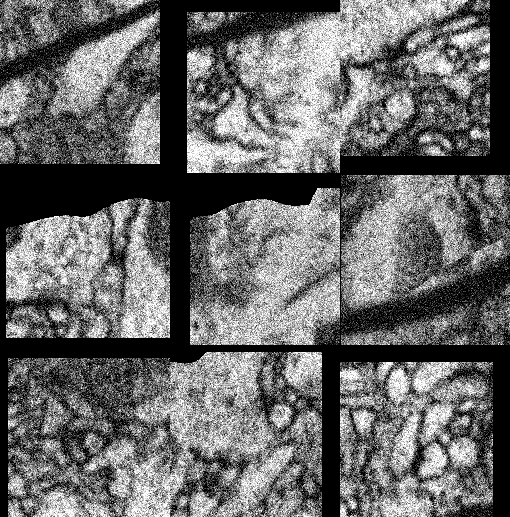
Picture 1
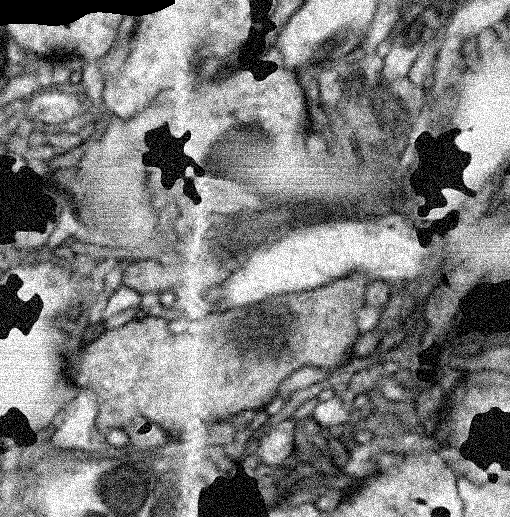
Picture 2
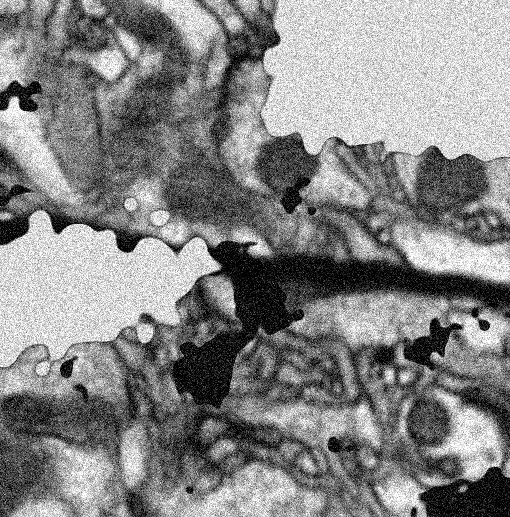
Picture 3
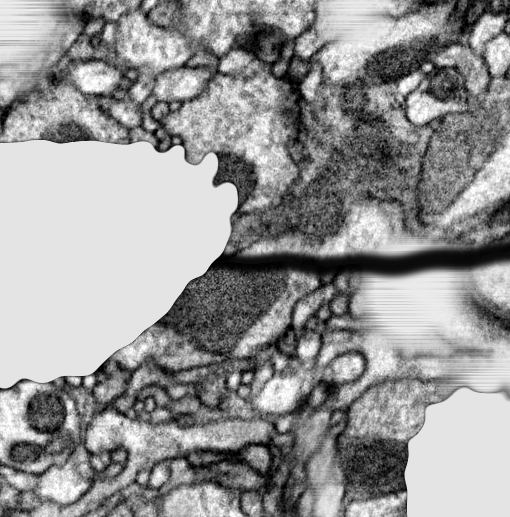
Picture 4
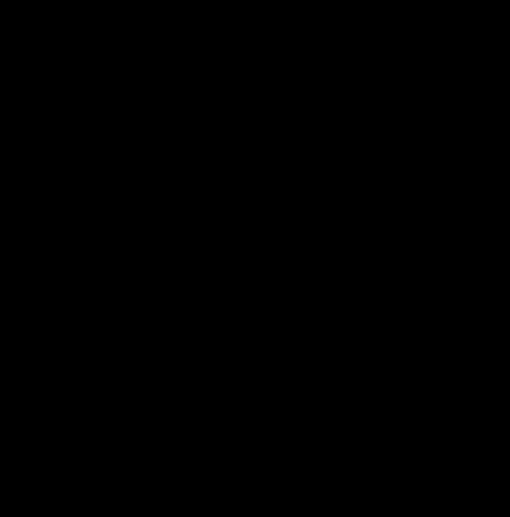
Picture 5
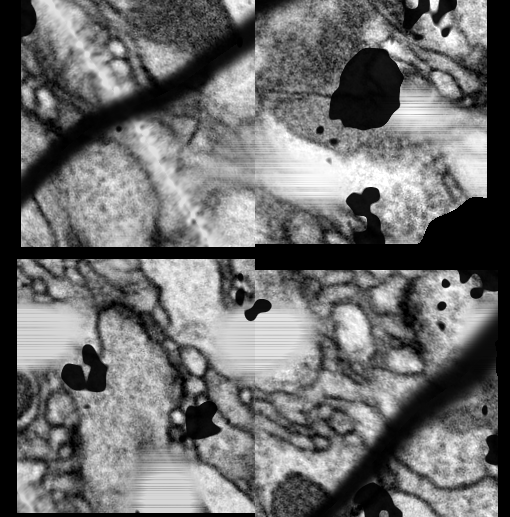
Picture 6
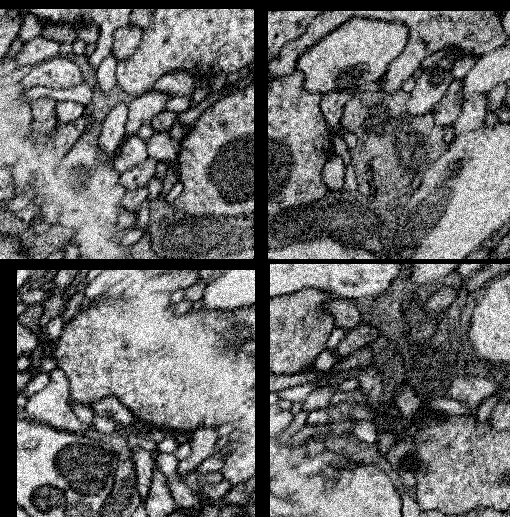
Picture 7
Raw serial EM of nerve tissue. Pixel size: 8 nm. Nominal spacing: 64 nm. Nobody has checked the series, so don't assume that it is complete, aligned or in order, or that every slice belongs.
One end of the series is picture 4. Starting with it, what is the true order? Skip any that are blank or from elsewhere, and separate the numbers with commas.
4, 3, 6, 2, 7, 1

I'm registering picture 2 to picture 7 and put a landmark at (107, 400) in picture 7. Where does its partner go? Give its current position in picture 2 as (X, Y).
(135, 419)

